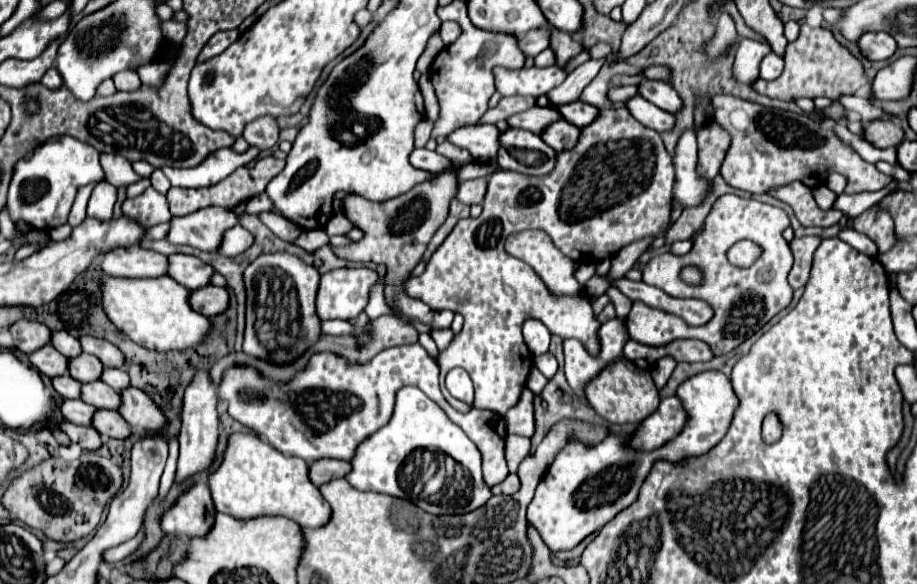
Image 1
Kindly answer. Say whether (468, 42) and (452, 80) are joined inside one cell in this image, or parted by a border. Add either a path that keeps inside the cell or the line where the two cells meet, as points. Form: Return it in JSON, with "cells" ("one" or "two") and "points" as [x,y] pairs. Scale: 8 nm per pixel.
{"cells":"one","points":[[458,61]]}

